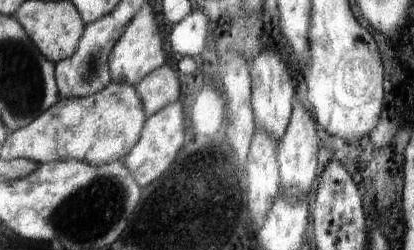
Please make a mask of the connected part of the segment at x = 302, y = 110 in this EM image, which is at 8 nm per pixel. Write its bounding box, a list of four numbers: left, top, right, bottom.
[277,98,322,195]

